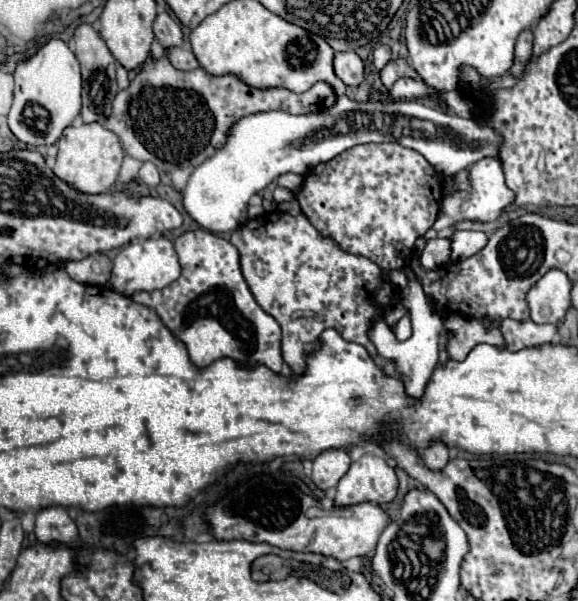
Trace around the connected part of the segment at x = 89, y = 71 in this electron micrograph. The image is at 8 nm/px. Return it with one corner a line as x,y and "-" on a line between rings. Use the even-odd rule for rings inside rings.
80,24
72,36
72,50
82,66
82,120
98,122
110,114
110,104
118,92
116,84
116,60
108,50
102,36
90,24

